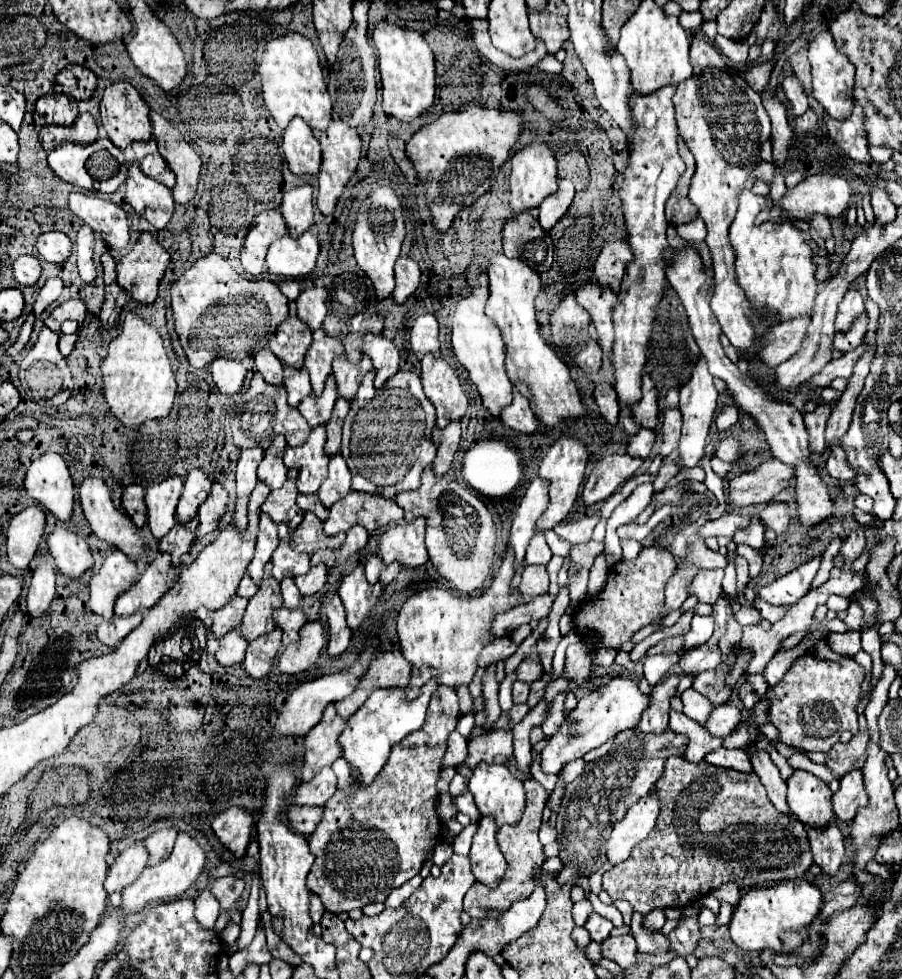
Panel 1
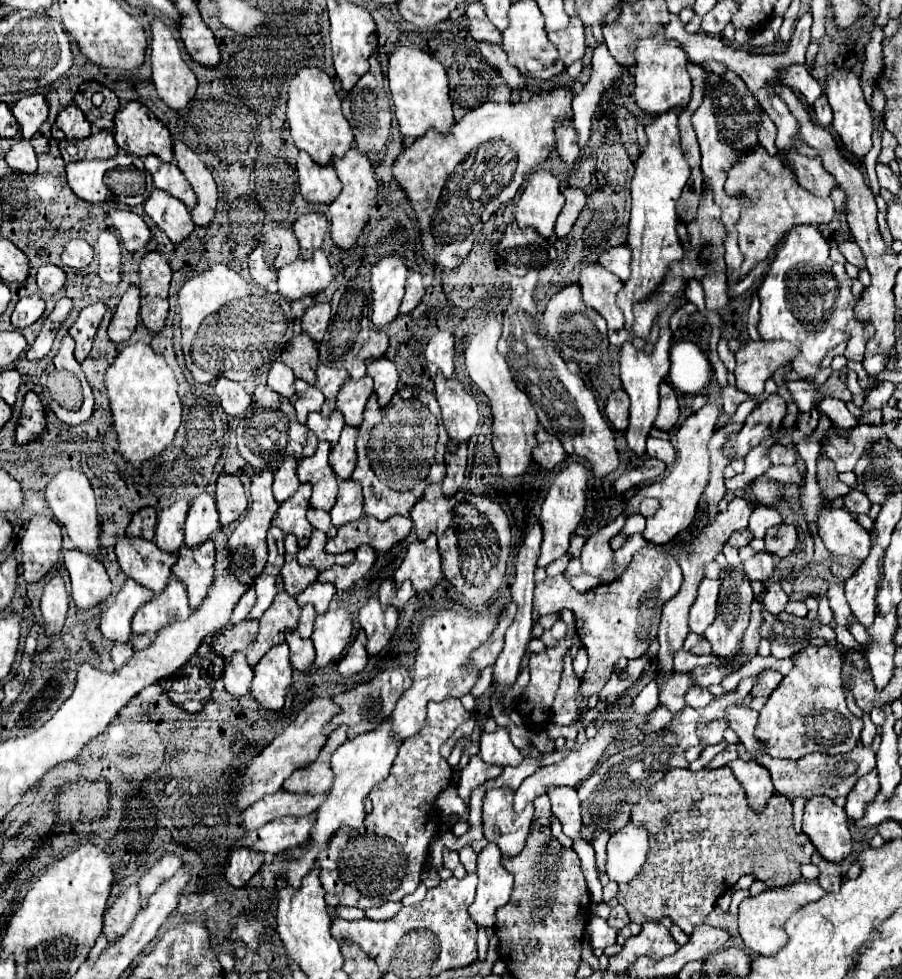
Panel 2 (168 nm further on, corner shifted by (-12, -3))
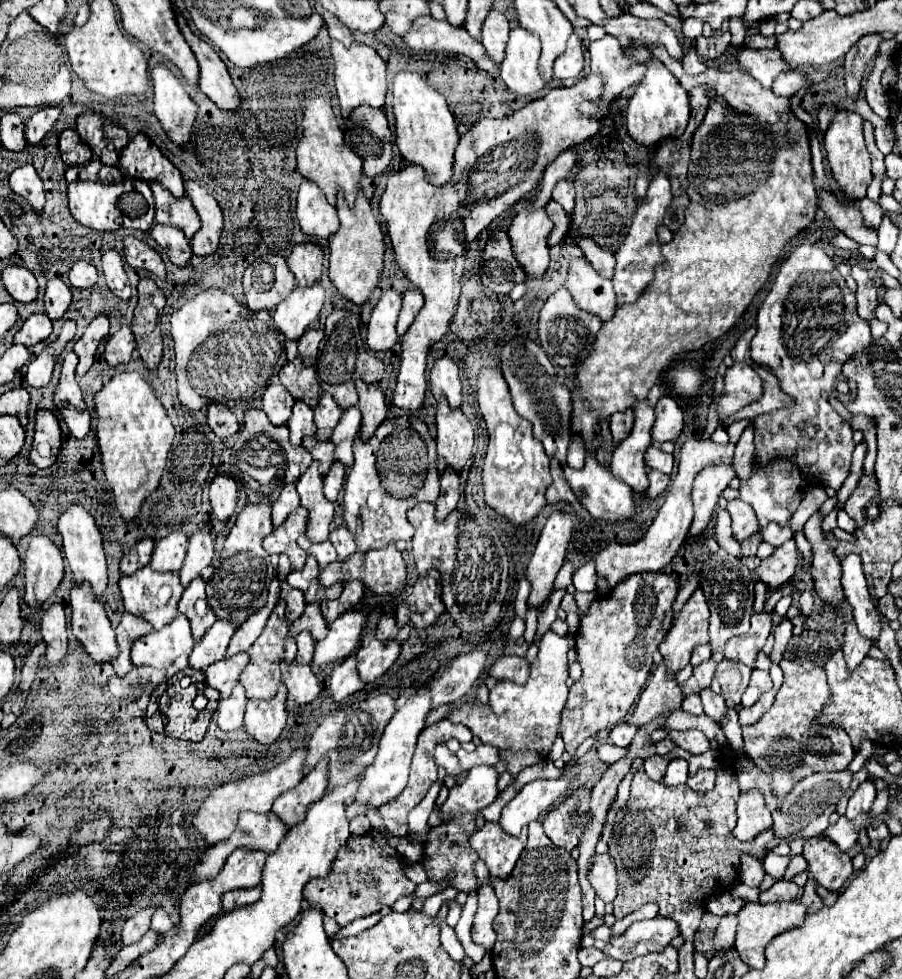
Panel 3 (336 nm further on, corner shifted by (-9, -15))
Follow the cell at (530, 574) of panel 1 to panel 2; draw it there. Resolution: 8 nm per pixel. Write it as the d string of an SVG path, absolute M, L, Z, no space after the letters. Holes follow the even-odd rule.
M642 548L620 578L610 584L600 584L590 592L576 592L562 574L546 576L544 582L536 584L534 608L538 616L556 614L562 608L574 612L578 636L590 658L582 678L582 692L592 696L602 690L612 674L612 666L622 656L638 658L646 652L648 644L656 640L662 608L670 598L676 596L682 580L680 564L672 554L654 548Z

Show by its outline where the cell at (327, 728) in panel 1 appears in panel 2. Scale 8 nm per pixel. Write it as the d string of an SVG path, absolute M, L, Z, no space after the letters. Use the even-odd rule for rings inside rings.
M338 726L330 736L328 736L328 744L324 744L320 756L310 762L304 768L298 768L286 782L284 782L284 790L288 792L308 792L308 794L322 794L328 792L332 788L332 780L334 780L334 772L330 768L330 758L332 752L344 744L346 736L346 726Z

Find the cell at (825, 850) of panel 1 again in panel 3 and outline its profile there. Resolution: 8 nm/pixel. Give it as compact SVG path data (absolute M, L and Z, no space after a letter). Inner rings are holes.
M809 878L807 884L805 884L805 888L803 888L803 896L801 896L801 904L807 906L807 912L819 912L823 908L823 902L815 894L813 886L815 886L815 882L813 882L813 878Z

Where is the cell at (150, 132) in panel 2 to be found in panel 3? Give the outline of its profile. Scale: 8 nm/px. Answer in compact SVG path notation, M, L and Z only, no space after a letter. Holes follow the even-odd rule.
M137 134L121 152L119 160L127 176L143 182L159 182L175 198L185 196L185 186L179 170L161 154L161 150L143 134Z

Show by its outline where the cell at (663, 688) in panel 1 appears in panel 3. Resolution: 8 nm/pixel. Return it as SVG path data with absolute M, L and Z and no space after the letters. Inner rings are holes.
M761 612L753 614L751 618L751 628L743 636L735 636L733 640L727 642L725 646L725 658L743 662L753 668L757 652L765 646L767 636L771 632L771 612Z

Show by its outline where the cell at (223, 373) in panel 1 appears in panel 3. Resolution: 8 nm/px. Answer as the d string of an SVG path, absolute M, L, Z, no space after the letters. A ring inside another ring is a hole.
M211 404L207 408L207 424L221 440L231 438L239 430L237 416L223 404Z

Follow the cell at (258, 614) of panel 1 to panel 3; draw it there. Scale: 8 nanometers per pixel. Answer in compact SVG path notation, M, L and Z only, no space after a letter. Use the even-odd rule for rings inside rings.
M279 600L279 602L275 604L275 608L273 608L273 612L271 612L271 616L269 616L269 620L267 620L267 624L265 624L263 634L261 634L261 636L257 638L257 642L247 650L247 654L249 654L249 664L245 666L245 670L243 670L241 678L239 678L239 682L243 684L243 688L247 690L247 698L251 698L251 700L271 698L271 696L275 694L275 690L257 690L257 684L259 684L259 686L263 686L263 684L269 686L269 682L275 682L275 678L279 678L279 664L281 664L281 660L287 664L291 664L296 659L297 645L295 638L289 636L289 622L285 620L283 612L285 612L285 602Z

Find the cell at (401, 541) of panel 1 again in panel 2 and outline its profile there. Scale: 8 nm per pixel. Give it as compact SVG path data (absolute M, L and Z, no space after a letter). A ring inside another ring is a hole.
M430 534L426 540L410 542L394 574L396 586L400 586L404 580L412 580L414 590L424 592L432 590L440 578L442 578L442 568L440 568L440 552L436 536Z

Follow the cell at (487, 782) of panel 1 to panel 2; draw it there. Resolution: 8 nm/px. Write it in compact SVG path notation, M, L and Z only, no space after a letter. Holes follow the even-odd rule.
M502 786L488 790L482 806L484 836L488 838L488 842L494 842L502 850L502 854L514 856L526 844L532 824L532 814L534 814L532 802L528 802L520 814L514 812L512 788Z

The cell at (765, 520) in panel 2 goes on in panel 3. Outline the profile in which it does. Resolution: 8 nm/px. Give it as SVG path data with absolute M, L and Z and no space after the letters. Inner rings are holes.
M769 524L767 528L761 530L761 536L765 542L773 544L773 546L781 546L787 540L791 540L795 536L795 532L789 526L779 526L779 524Z

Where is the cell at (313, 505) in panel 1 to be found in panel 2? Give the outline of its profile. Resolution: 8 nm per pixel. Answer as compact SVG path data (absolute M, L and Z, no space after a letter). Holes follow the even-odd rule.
M310 508L310 510L308 510L308 522L310 522L314 528L322 530L326 536L330 536L330 538L336 536L336 526L330 524L330 514L328 514L328 512Z

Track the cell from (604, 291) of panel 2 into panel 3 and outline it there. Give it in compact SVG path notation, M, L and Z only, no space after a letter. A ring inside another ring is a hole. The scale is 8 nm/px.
M573 258L565 280L577 308L597 314L603 322L615 314L615 292L611 280L599 276L585 258Z

